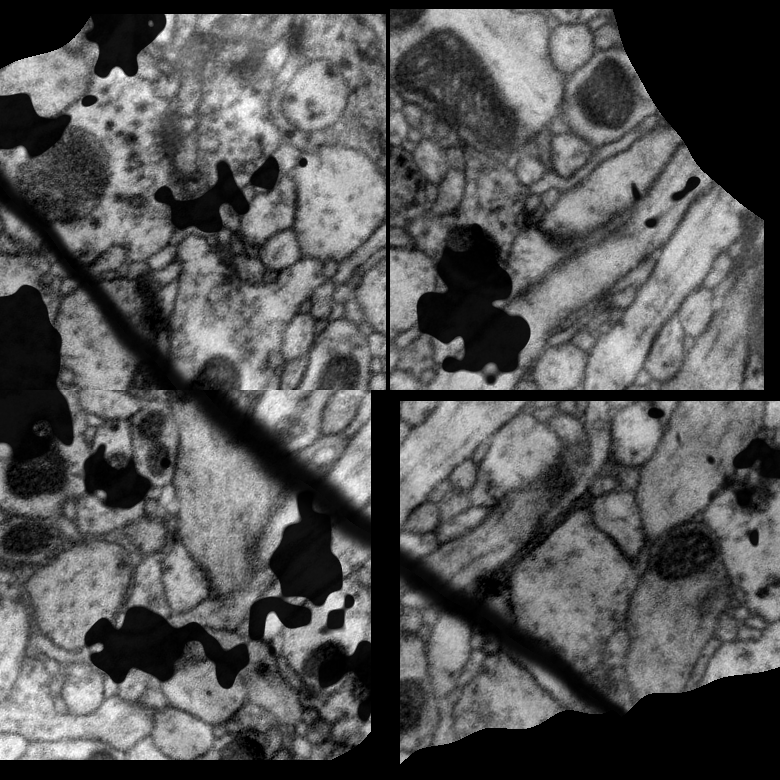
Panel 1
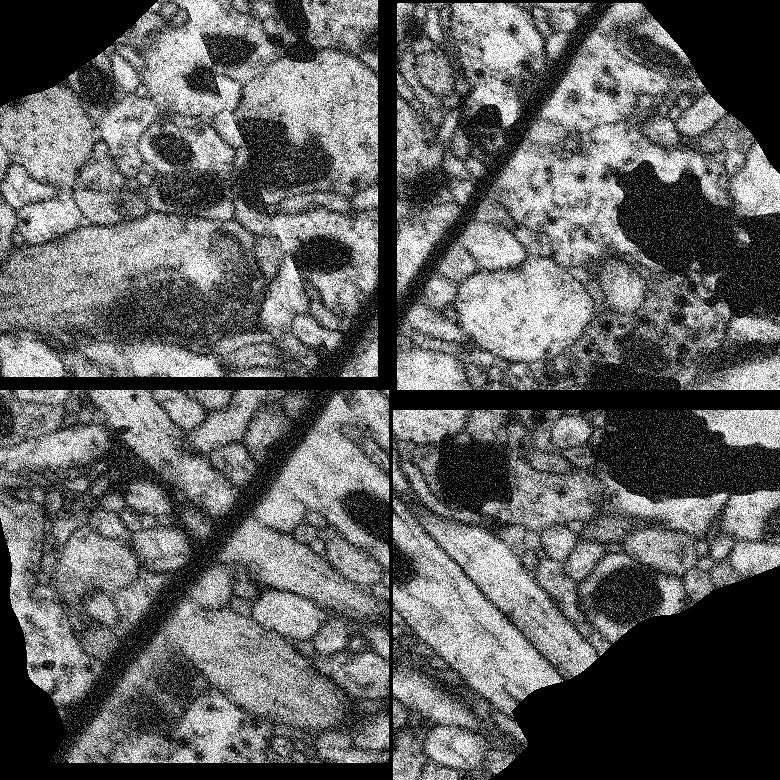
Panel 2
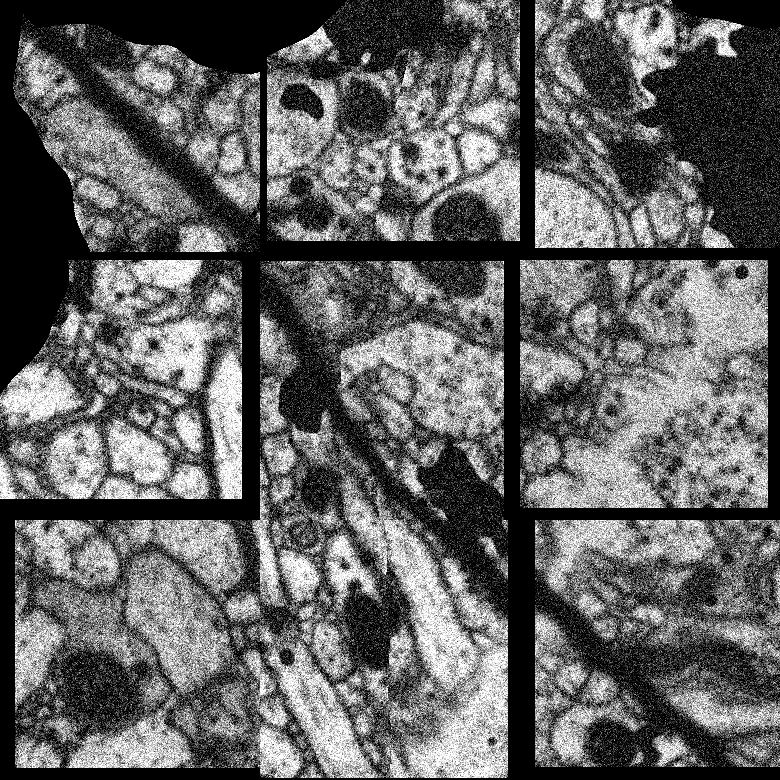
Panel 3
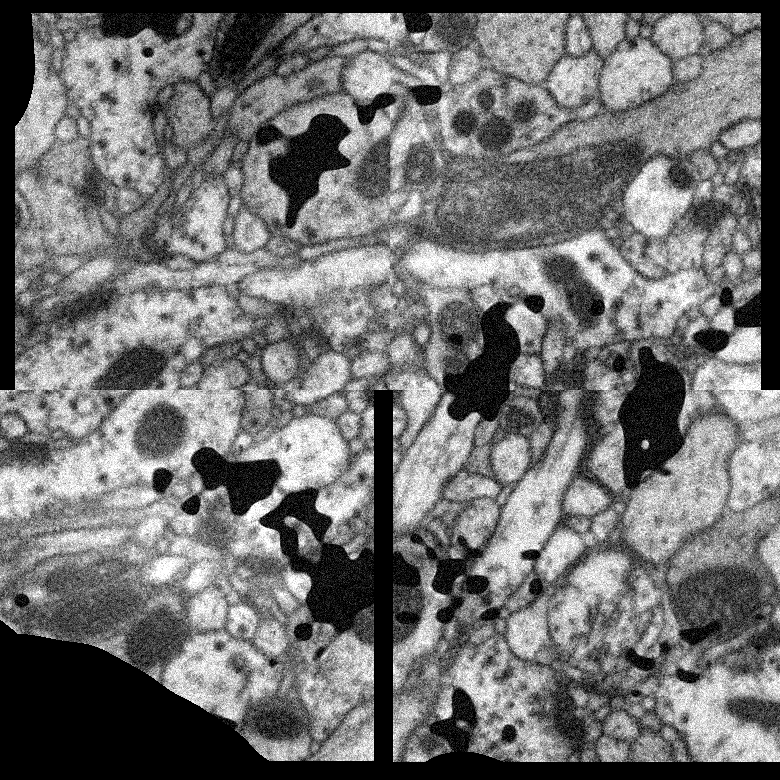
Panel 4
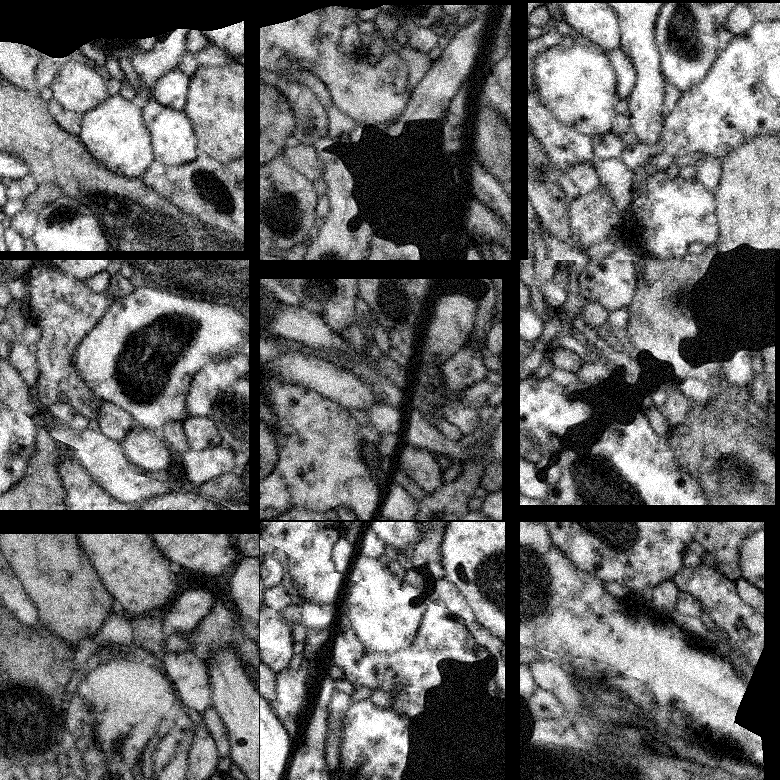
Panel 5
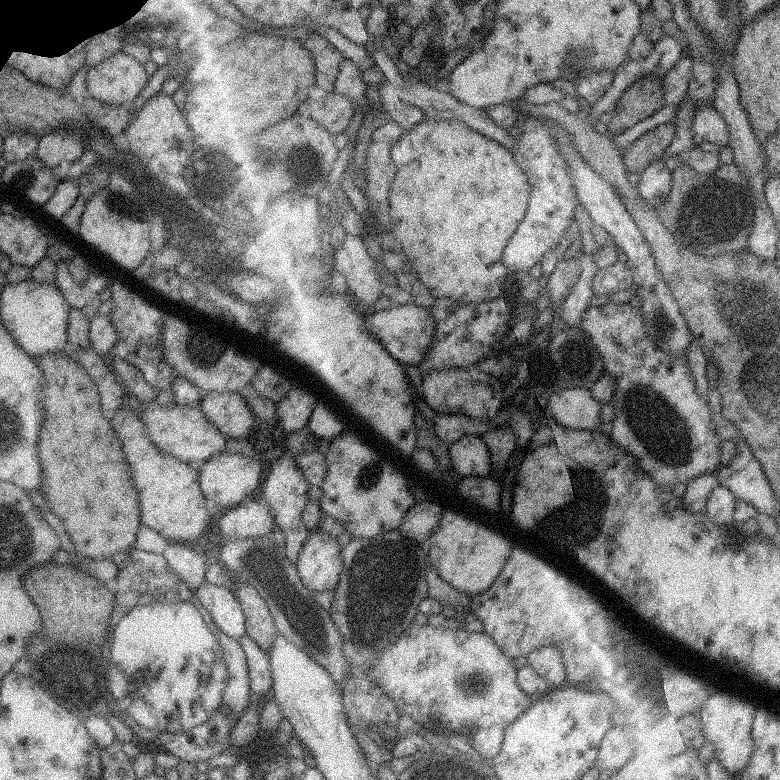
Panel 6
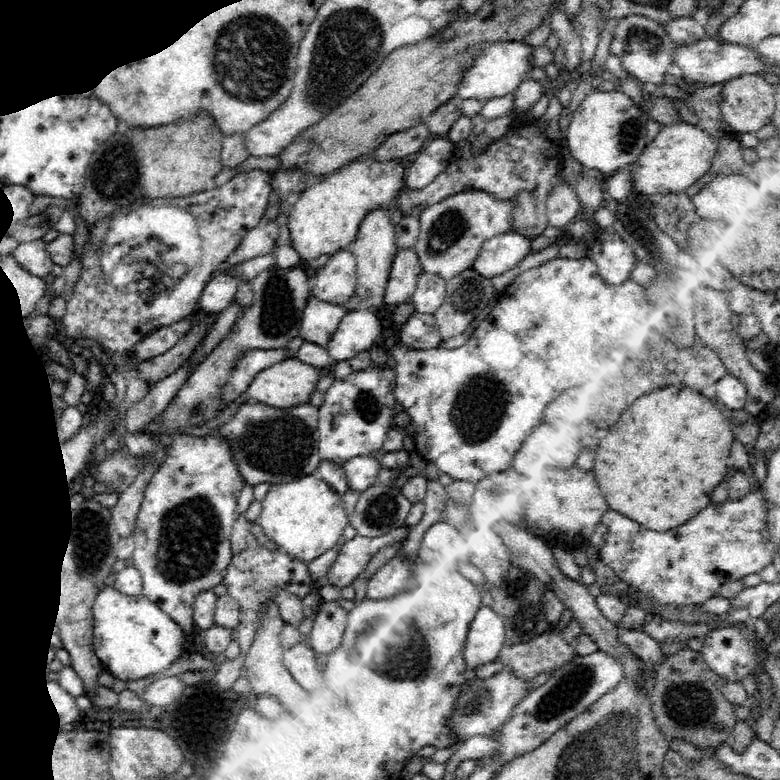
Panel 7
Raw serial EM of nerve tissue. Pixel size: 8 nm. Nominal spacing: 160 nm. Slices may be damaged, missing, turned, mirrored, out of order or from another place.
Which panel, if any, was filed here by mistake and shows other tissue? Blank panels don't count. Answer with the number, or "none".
none

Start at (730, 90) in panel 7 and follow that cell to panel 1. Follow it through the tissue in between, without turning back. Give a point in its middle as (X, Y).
(183, 737)

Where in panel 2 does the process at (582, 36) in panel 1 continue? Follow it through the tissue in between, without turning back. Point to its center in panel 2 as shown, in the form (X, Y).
(668, 550)

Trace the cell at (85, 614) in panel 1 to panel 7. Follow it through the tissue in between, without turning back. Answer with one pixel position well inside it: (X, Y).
(760, 243)

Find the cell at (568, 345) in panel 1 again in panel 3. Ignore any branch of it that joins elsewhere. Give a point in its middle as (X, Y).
(334, 653)

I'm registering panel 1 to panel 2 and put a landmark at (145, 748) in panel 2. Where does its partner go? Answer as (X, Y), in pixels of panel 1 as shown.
(760, 576)

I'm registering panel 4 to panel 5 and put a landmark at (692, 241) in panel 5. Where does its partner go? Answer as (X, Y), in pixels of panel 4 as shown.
(78, 106)

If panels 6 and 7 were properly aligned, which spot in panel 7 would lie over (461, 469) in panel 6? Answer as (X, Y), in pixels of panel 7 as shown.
(427, 527)

